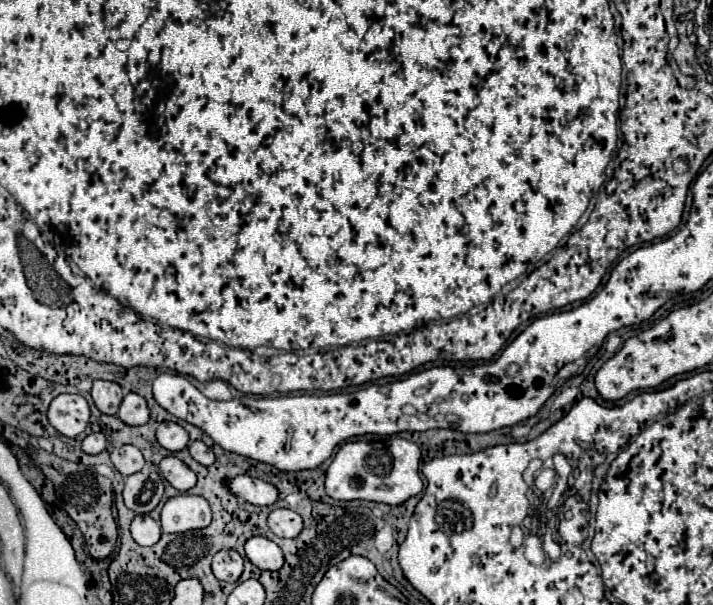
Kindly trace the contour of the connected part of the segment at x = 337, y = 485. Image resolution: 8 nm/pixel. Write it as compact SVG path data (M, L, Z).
M398 436L386 438L380 444L354 440L342 444L336 452L326 472L326 494L334 500L372 500L398 506L422 492L424 484L418 472L420 448L414 442Z

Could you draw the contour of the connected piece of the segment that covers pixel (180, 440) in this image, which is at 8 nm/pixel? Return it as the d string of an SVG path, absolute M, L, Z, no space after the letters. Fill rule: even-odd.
M162 422L156 430L156 438L158 444L170 452L180 452L188 448L188 432L174 422Z

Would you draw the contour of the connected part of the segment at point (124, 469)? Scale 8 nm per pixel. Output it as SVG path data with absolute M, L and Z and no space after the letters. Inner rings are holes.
M116 446L110 454L110 460L122 476L130 476L144 468L144 456L136 446Z

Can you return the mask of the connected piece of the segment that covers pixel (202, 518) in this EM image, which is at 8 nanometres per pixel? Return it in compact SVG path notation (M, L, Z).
M180 494L170 498L162 508L162 532L164 534L180 534L188 530L202 530L210 526L212 512L208 502L202 496Z

